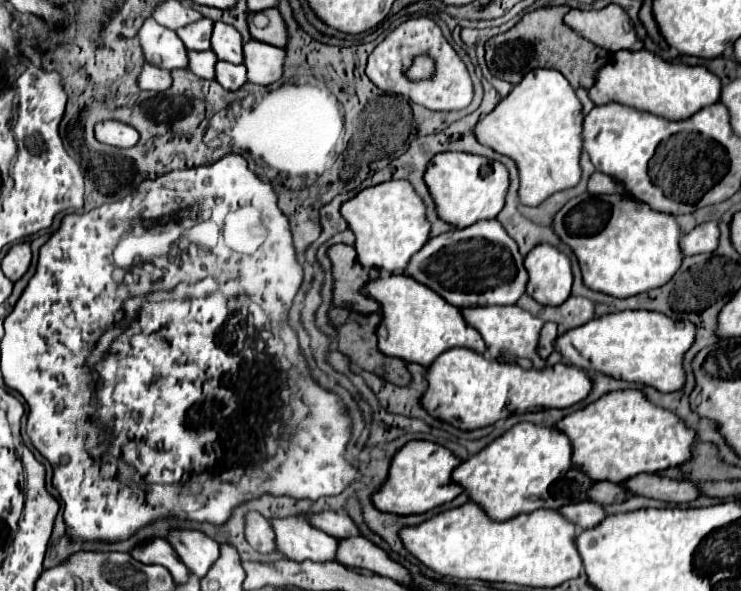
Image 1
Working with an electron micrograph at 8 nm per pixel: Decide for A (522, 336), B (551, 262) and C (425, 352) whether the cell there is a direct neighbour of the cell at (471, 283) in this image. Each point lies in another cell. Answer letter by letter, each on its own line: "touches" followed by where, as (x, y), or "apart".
A: touches (488, 305)
B: touches (527, 273)
C: touches (432, 290)

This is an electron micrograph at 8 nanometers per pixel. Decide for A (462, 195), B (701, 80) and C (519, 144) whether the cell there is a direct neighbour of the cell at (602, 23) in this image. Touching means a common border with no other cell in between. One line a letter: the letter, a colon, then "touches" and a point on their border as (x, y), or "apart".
A: apart
B: touches (628, 50)
C: apart

